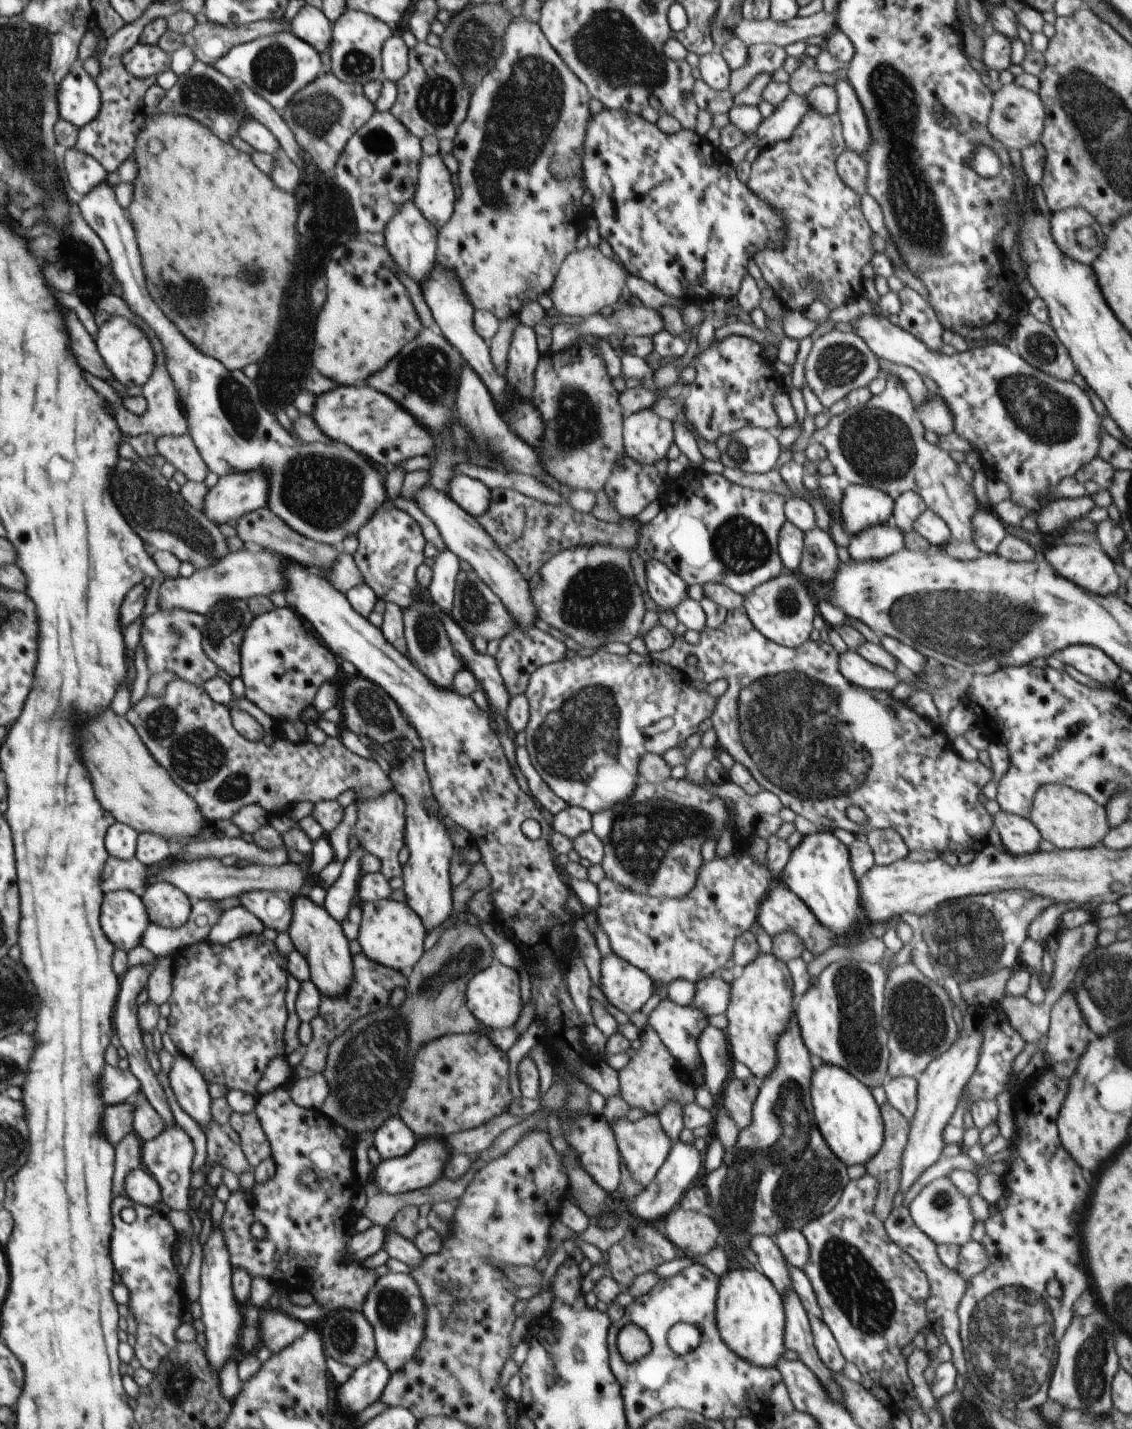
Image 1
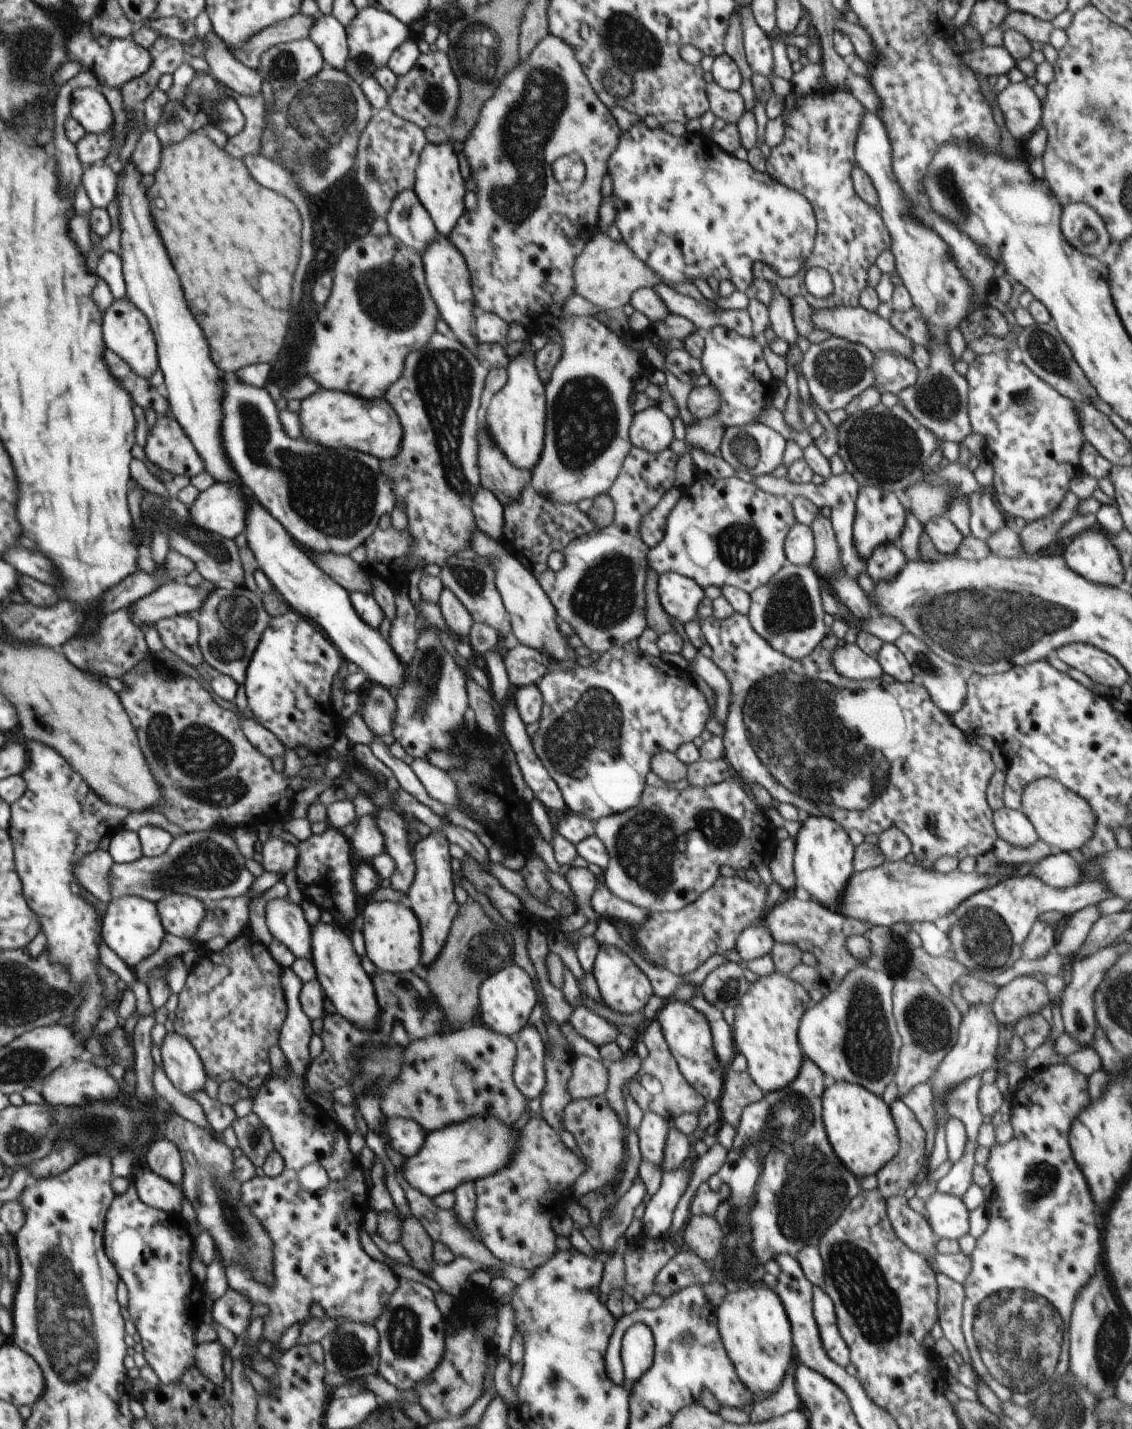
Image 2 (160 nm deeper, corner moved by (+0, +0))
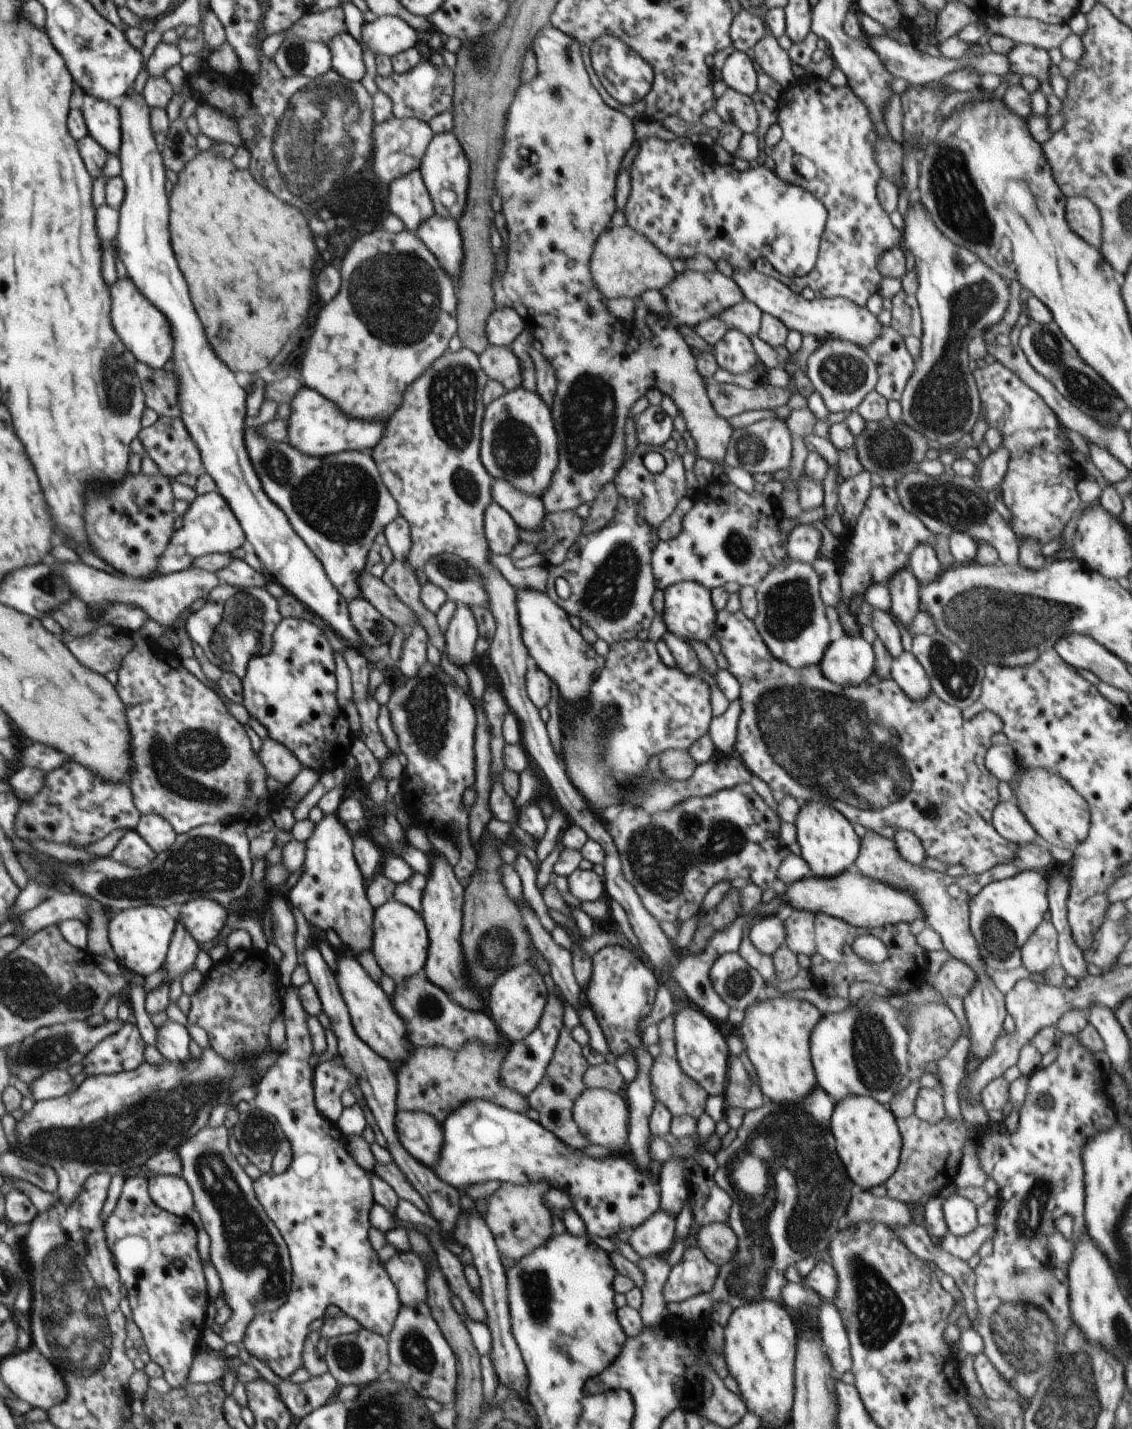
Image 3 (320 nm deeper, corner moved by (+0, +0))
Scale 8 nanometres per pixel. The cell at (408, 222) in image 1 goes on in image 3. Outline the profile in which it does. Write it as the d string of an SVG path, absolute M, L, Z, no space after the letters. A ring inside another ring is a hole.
M414 169L390 181L388 194L388 208L406 225L406 230L413 232L417 236L417 228L423 223L423 220L430 219L435 213L433 200L426 188L419 169Z

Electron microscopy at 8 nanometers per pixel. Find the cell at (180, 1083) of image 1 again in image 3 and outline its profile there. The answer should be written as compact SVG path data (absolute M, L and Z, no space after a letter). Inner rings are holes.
M168 1020L157 1028L156 1038L155 1047L170 1064L175 1065L189 1060L191 1054L188 1044L191 1037L187 1026Z

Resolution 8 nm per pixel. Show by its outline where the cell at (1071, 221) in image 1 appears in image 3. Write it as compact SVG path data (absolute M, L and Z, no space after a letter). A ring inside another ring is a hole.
M1075 196L1067 199L1066 216L1068 216L1070 228L1080 238L1100 248L1101 214L1099 208L1089 198Z

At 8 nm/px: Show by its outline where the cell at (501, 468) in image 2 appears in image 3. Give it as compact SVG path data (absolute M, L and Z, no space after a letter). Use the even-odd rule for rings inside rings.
M502 479L494 480L492 488L493 502L504 508L520 529L534 532L541 528L546 510L540 497L519 493Z

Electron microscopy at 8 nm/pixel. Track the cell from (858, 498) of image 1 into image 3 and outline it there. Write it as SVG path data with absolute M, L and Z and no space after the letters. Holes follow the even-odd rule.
M874 487L865 502L860 516L855 520L850 534L850 544L845 551L846 565L840 576L841 600L835 609L844 632L848 635L860 635L862 626L858 625L858 614L850 611L852 596L860 596L873 584L888 584L891 578L908 567L911 552L918 545L930 545L934 548L936 535L913 514L905 511L898 493L890 487Z

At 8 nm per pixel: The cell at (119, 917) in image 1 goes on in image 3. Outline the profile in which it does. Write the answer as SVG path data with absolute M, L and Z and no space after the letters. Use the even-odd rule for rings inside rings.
M154 905L124 909L113 914L107 926L109 941L117 956L116 961L126 973L138 973L146 977L161 968L169 951L175 921L172 910Z

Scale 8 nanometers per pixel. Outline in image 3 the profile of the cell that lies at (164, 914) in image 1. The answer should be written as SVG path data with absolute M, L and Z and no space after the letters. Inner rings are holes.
M204 897L192 899L172 911L200 944L218 938L230 914L224 904Z

